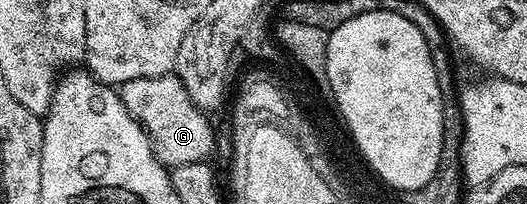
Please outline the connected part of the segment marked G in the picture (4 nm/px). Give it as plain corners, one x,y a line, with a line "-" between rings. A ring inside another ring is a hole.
177,75
128,79
120,87
124,107
150,136
150,146
161,165
177,167
198,165
214,149
214,129
205,112
192,103
188,91

